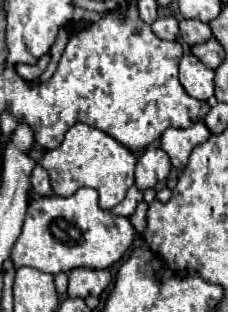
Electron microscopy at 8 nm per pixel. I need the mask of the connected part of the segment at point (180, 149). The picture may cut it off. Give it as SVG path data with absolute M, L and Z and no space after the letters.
M196 121L194 125L180 129L180 127L170 127L164 131L162 139L160 139L160 147L166 149L166 153L170 155L170 161L174 167L182 169L188 163L188 157L192 153L192 149L204 141L208 141L210 131L204 125L204 121Z

